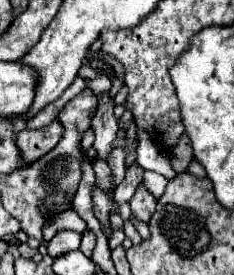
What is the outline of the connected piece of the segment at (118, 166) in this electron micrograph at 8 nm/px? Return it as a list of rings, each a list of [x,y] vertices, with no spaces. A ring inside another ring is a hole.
[[[114,148],[108,157],[107,164],[112,171],[112,188],[116,188],[126,173],[125,152],[122,148]]]

